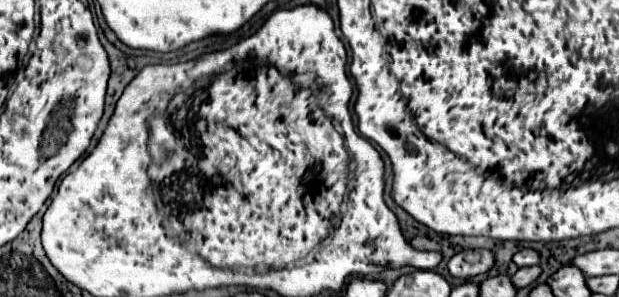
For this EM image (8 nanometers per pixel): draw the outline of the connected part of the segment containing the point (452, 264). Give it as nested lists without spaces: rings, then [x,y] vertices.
[[[474,249],[474,251],[460,251],[448,261],[448,271],[452,277],[468,279],[480,273],[486,273],[492,267],[492,253],[488,249]]]

